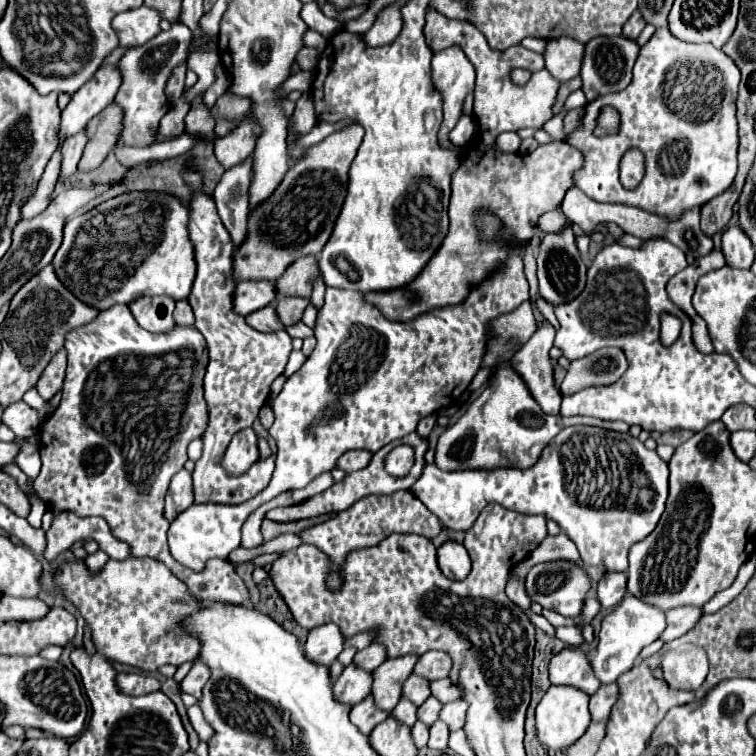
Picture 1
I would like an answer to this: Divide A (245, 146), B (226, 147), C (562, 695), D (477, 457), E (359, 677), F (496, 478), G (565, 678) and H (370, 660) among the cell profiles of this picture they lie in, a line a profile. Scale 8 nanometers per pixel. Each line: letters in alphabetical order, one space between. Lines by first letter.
A B
C
D
E
F
G
H

